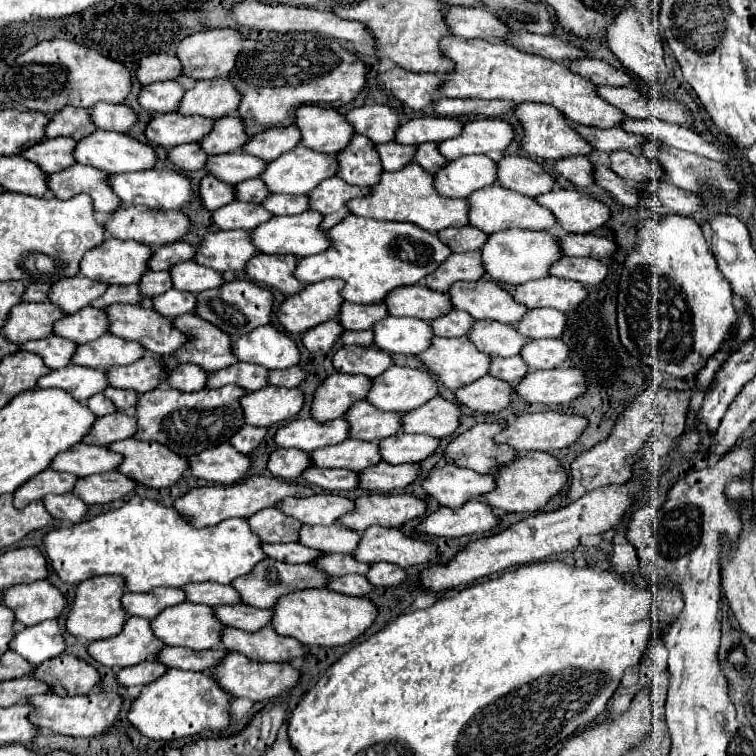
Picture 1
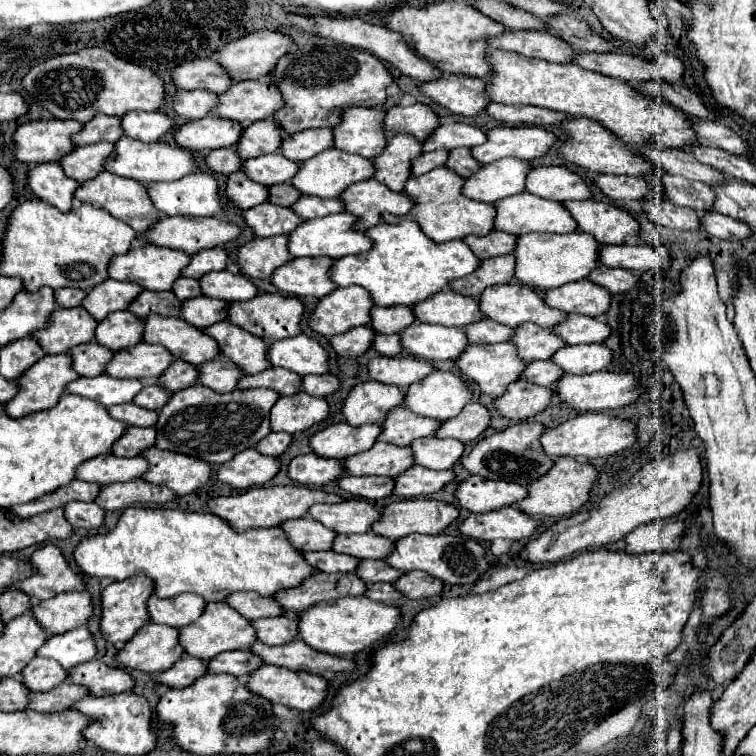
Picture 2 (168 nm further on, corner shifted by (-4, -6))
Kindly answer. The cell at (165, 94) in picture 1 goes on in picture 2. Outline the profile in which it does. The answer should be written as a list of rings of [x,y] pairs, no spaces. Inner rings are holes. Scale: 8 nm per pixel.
[[[178,91],[172,97],[172,109],[176,115],[184,119],[200,119],[206,117],[216,105],[216,93],[210,91]]]

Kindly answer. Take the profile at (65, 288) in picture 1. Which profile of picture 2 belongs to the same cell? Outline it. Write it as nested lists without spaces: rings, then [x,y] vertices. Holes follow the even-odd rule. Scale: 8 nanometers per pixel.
[[[106,279],[104,283],[92,287],[84,301],[82,307],[96,319],[104,319],[108,313],[126,309],[128,303],[142,291],[140,285],[136,283],[128,283],[128,281],[114,281],[114,279]]]

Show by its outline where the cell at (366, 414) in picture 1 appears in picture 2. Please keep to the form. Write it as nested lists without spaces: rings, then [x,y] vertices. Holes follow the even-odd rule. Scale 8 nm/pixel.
[[[394,407],[392,411],[388,411],[384,421],[380,423],[382,431],[378,435],[378,441],[400,445],[400,447],[404,447],[404,445],[408,447],[408,443],[412,439],[434,435],[436,425],[438,425],[436,419],[412,415],[404,407]]]

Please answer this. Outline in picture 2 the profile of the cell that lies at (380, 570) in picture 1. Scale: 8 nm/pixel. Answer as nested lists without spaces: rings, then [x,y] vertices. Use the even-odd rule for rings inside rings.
[[[410,571],[410,573],[402,573],[394,581],[394,587],[408,599],[422,599],[422,597],[438,595],[442,591],[442,581],[438,581],[436,577],[424,571]]]

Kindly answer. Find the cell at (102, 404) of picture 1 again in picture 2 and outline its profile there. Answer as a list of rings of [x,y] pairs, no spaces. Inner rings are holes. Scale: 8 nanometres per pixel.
[[[124,403],[124,405],[112,405],[108,407],[108,413],[126,423],[126,425],[136,425],[136,427],[150,427],[156,423],[156,411],[148,411],[148,409],[142,409],[138,405],[132,405],[132,403]]]

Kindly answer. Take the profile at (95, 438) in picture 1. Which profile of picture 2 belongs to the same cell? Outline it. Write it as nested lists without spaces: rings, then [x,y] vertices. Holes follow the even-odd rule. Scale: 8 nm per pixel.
[[[126,427],[124,435],[112,445],[112,455],[116,457],[136,457],[142,449],[152,447],[156,441],[154,427]]]

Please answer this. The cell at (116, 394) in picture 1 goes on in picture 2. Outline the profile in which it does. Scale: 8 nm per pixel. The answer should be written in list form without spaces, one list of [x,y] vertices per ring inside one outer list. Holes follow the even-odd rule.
[[[146,385],[132,399],[132,403],[140,405],[140,407],[146,407],[150,411],[158,411],[168,401],[168,395],[170,395],[170,391],[164,391],[164,387],[160,387],[160,385]]]

